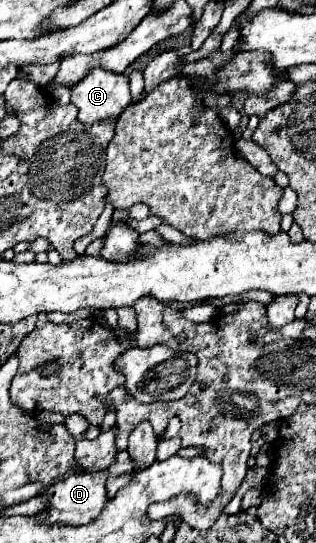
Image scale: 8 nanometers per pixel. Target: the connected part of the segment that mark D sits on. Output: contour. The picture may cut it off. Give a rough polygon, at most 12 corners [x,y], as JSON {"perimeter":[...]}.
{"perimeter":[[99,473],[47,485],[49,525],[85,525],[107,503]]}

